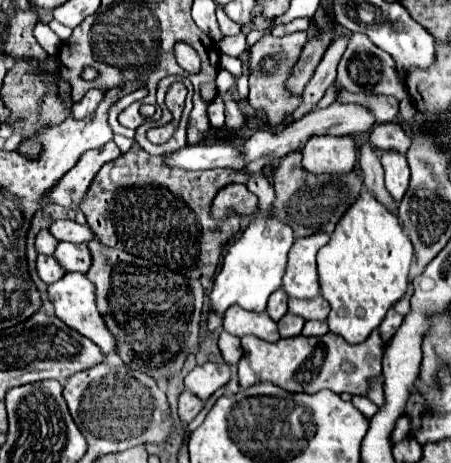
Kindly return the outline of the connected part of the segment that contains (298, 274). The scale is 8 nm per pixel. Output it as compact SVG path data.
M316 232L314 236L298 238L288 256L288 268L282 288L290 298L314 298L320 294L316 252L330 240L328 234Z

